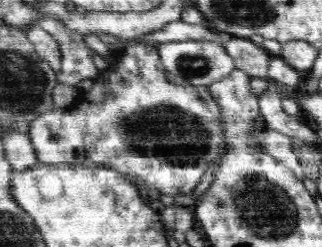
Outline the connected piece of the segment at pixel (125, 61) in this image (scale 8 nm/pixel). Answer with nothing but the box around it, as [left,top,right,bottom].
[27,44,225,197]

